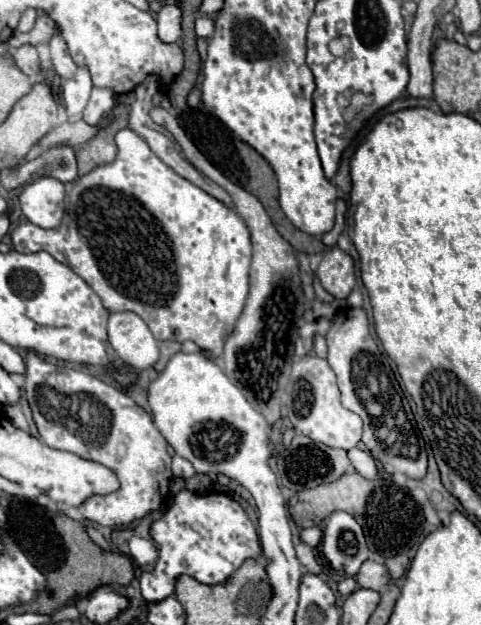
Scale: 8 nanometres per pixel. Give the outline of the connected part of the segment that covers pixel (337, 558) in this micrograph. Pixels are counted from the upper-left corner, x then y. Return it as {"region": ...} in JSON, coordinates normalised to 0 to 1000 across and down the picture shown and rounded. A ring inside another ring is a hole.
{"region":[[[690,819],[678,829],[678,842],[674,842],[674,854],[669,854],[669,886],[674,886],[678,899],[703,915],[736,922],[748,912],[753,899],[765,896],[765,874],[757,864],[757,851],[753,851],[748,838],[736,832],[736,826],[728,826],[723,819]]]}

